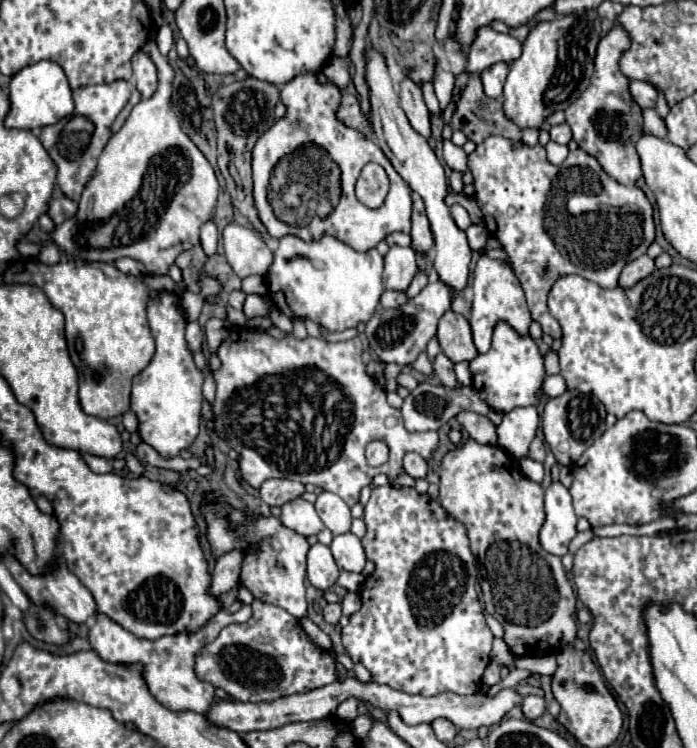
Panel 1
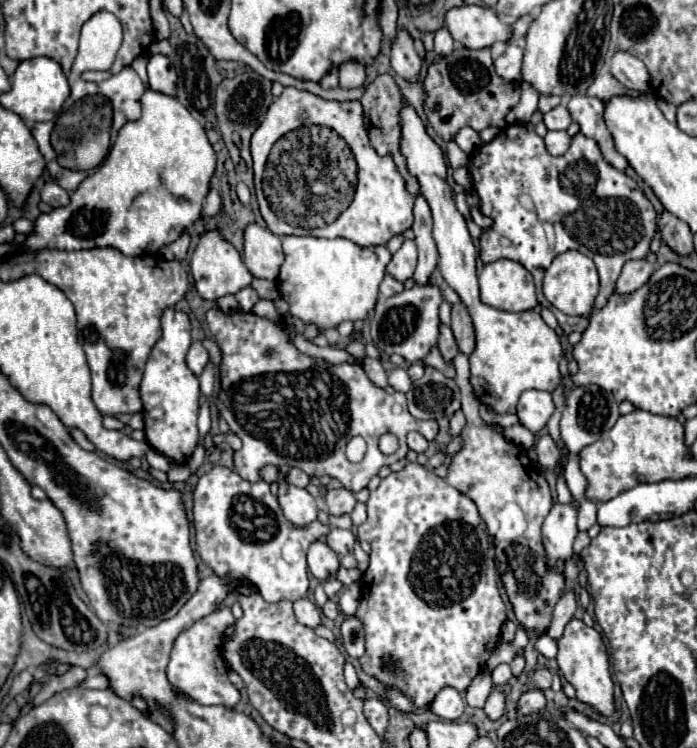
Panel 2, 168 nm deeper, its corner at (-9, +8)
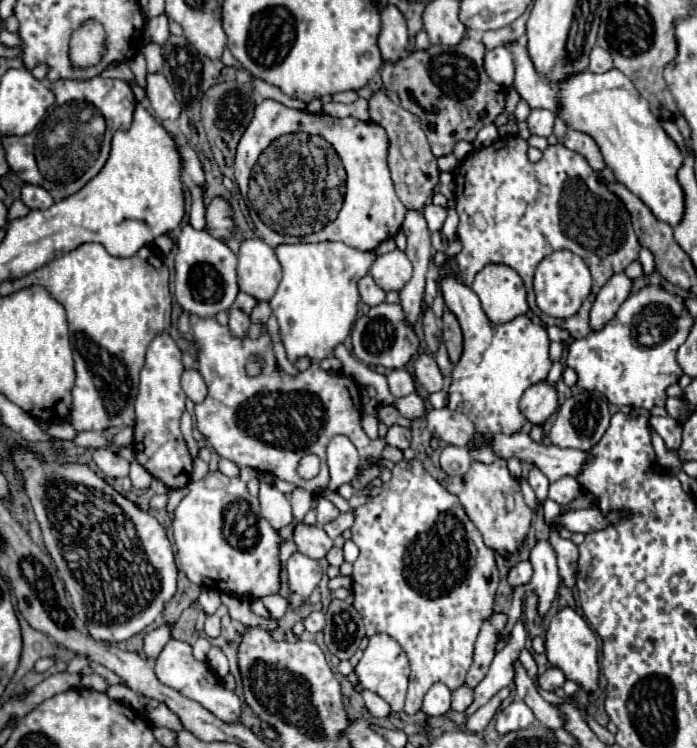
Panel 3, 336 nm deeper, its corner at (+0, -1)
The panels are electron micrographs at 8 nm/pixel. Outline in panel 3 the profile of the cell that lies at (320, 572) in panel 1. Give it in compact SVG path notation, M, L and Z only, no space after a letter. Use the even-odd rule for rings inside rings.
M293 553L285 563L285 571L289 583L289 609L299 609L319 585L323 577L321 565L303 553Z

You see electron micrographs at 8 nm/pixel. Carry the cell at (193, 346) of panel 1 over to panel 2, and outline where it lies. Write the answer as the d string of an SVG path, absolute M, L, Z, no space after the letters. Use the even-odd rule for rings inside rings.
M202 340L192 342L192 346L190 346L190 350L188 350L188 356L186 356L186 362L188 362L188 368L190 368L196 376L202 374L204 366L206 366L206 362L208 362L208 352L206 352L206 348L202 346Z

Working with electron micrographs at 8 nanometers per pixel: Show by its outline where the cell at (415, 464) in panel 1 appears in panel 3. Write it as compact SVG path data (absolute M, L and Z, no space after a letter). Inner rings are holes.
M391 425L387 435L385 435L387 445L399 447L399 449L407 449L411 445L411 431L409 427L401 427L401 425Z

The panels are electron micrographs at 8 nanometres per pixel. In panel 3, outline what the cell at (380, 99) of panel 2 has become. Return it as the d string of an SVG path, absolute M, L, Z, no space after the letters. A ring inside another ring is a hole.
M383 91L375 93L369 99L369 117L373 123L381 125L387 131L387 137L391 141L389 145L389 169L391 169L391 177L395 183L395 191L397 197L401 199L401 203L407 209L423 209L427 197L431 197L433 187L439 181L439 169L437 169L437 161L435 155L431 153L431 147L427 143L421 119L413 113L409 113L407 109L403 109L401 105L393 103Z

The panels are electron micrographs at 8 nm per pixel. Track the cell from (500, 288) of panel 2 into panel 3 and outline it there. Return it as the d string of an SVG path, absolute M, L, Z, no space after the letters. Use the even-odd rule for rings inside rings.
M485 265L475 275L471 289L481 299L481 307L493 323L509 323L511 319L525 315L529 309L519 273L507 265Z

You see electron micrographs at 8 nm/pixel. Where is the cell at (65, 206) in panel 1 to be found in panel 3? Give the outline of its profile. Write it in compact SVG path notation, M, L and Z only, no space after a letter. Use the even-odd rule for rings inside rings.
M23 185L21 189L21 201L29 207L29 209L47 209L53 205L53 197L37 185Z

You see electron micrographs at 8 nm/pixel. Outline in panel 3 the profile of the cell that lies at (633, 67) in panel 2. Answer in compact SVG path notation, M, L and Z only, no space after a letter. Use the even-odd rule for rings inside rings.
M595 45L591 49L591 55L589 55L589 71L593 73L603 73L603 71L609 71L613 67L613 59L607 51L603 51L603 47Z

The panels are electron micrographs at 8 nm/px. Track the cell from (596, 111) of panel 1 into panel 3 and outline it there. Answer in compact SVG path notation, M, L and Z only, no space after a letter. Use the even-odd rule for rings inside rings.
M555 119L555 129L553 133L557 135L559 143L563 143L567 149L583 155L587 159L587 163L599 173L601 169L605 169L601 151L597 147L597 143L587 135L587 133L579 133L579 131L571 131L561 119Z

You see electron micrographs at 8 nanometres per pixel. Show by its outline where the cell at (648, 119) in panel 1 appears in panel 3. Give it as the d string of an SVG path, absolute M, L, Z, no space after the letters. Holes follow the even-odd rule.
M511 41L505 43L505 47L511 51L513 59L515 59L515 79L513 79L513 87L517 89L517 93L533 107L541 107L541 109L549 109L555 111L557 109L557 95L555 89L535 71L529 55L527 55L527 47L519 41Z

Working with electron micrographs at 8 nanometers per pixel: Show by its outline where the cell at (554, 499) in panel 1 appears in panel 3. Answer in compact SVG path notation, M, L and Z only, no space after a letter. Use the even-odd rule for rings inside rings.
M537 541L529 555L529 561L533 565L533 577L525 591L533 591L537 595L537 613L543 617L551 609L561 583L557 571L557 557L551 543Z

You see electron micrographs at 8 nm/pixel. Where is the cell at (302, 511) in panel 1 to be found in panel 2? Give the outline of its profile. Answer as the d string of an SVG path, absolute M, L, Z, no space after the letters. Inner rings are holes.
M280 480L278 502L280 502L284 516L296 526L306 526L318 518L318 504L308 494L308 490L290 486L284 480Z

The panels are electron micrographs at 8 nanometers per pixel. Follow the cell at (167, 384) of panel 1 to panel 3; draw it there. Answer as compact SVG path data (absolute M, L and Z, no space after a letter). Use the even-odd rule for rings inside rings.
M161 333L153 339L153 343L147 349L147 361L141 371L141 383L139 383L139 395L135 401L135 459L161 483L165 483L167 489L179 489L189 483L191 471L193 471L193 459L187 451L185 439L179 429L179 419L185 411L185 393L179 385L183 373L181 363L181 351L175 345L175 341Z

